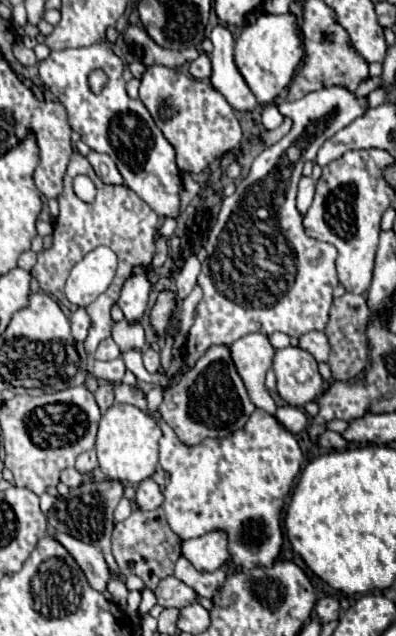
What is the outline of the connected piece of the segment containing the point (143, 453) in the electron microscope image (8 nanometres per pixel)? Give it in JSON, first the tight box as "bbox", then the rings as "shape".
{"bbox":[97,404,161,484],"shape":[[[115,404],[101,416],[99,434],[97,434],[97,458],[101,472],[117,482],[139,484],[151,478],[157,470],[157,440],[161,438],[161,430],[153,418],[149,418],[143,410],[131,404]]]}

